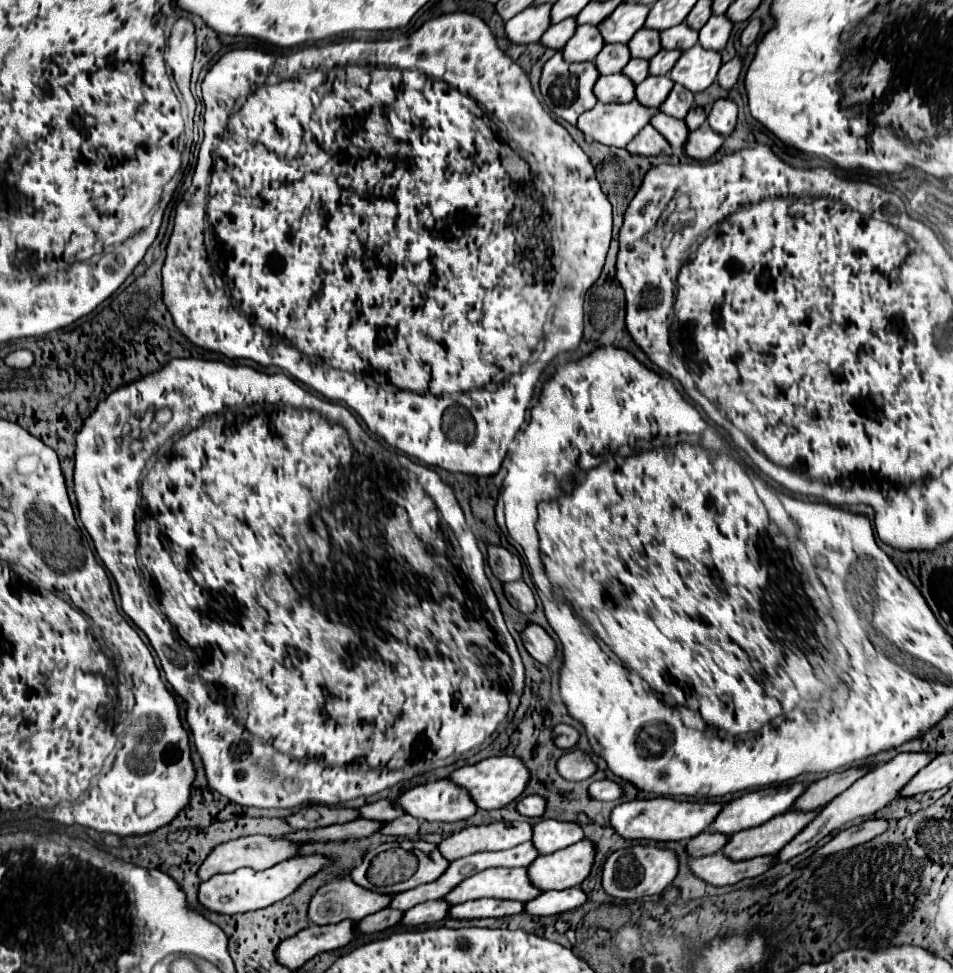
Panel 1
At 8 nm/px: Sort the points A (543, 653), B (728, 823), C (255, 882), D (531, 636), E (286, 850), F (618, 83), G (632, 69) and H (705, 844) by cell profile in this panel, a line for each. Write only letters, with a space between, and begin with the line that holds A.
A D
B
C
E
F
G
H

